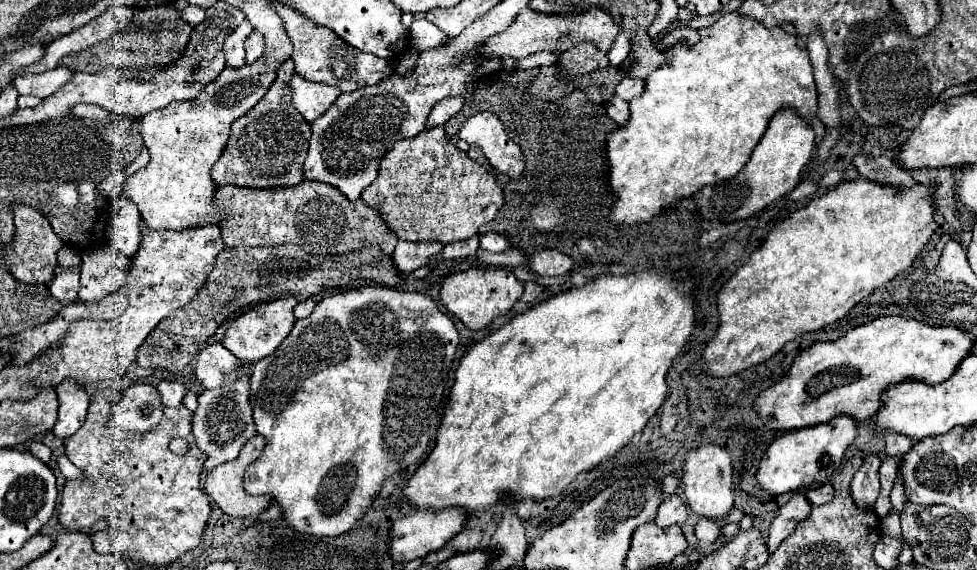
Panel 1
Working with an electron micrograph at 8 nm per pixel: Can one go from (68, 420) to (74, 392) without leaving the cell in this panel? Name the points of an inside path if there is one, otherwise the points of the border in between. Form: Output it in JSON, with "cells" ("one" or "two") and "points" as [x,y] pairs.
{"cells":"one","points":[[76,406]]}

